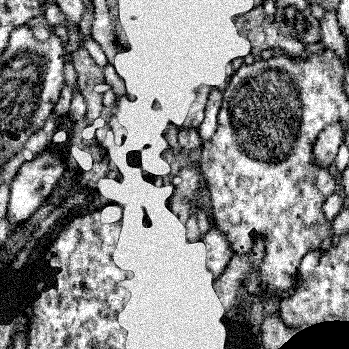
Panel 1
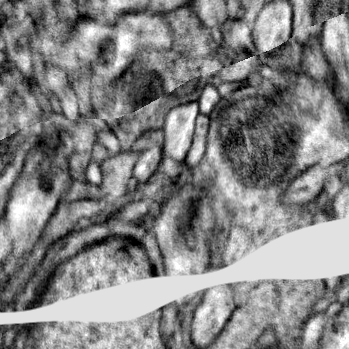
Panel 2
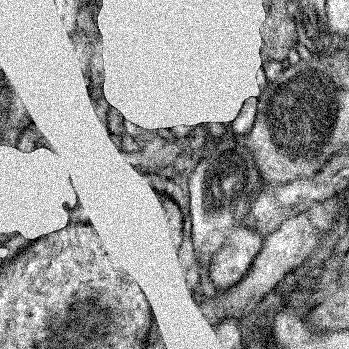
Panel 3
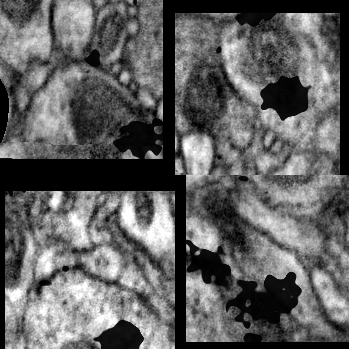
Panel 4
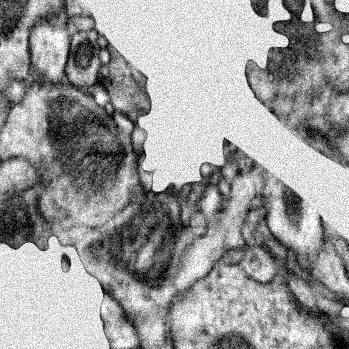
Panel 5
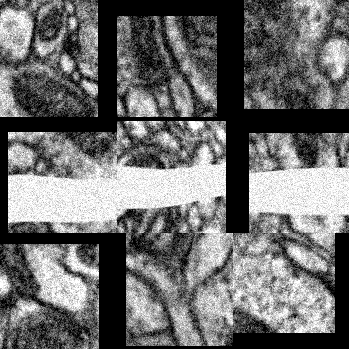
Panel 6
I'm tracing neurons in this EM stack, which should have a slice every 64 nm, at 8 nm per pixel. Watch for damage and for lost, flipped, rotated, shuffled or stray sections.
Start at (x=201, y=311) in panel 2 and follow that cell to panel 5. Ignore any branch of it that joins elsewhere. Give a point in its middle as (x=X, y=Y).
(x=116, y=333)

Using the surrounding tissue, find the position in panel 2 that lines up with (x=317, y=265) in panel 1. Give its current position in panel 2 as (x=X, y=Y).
(x=320, y=331)

